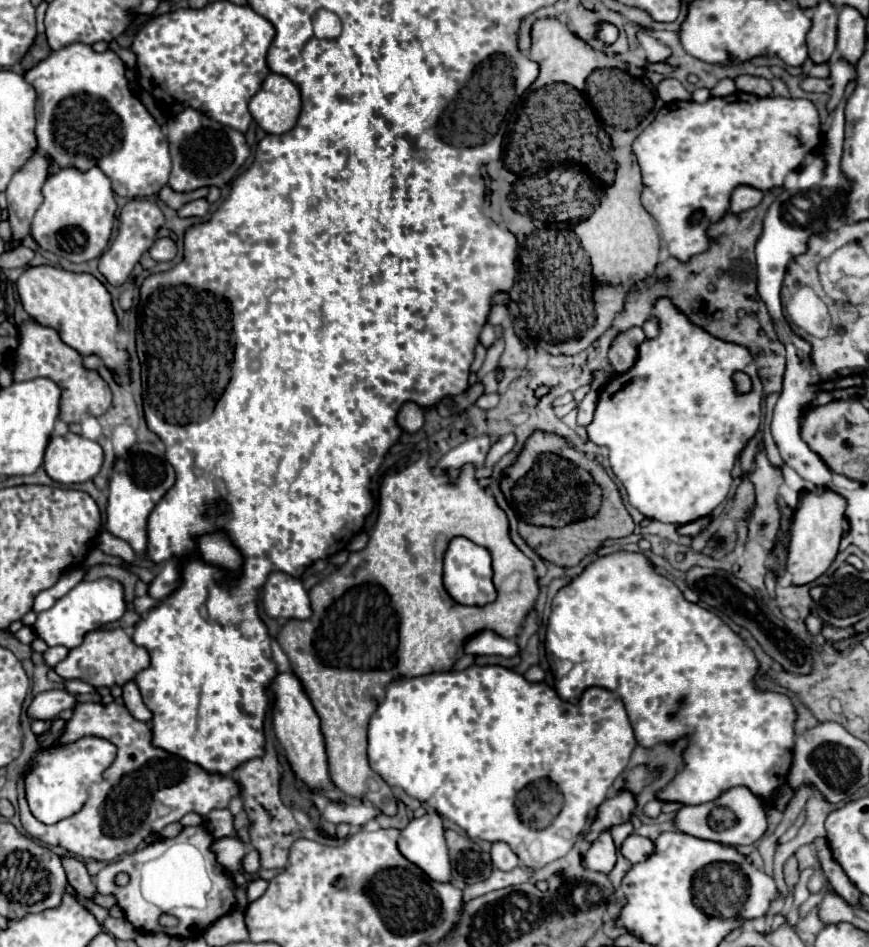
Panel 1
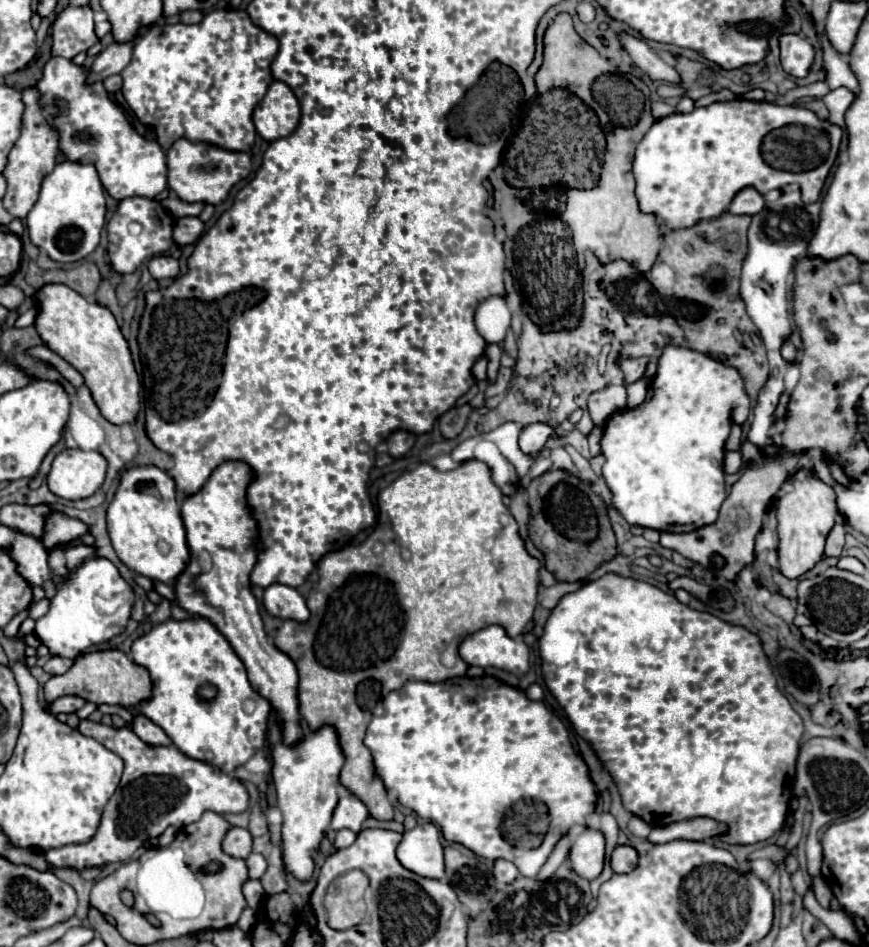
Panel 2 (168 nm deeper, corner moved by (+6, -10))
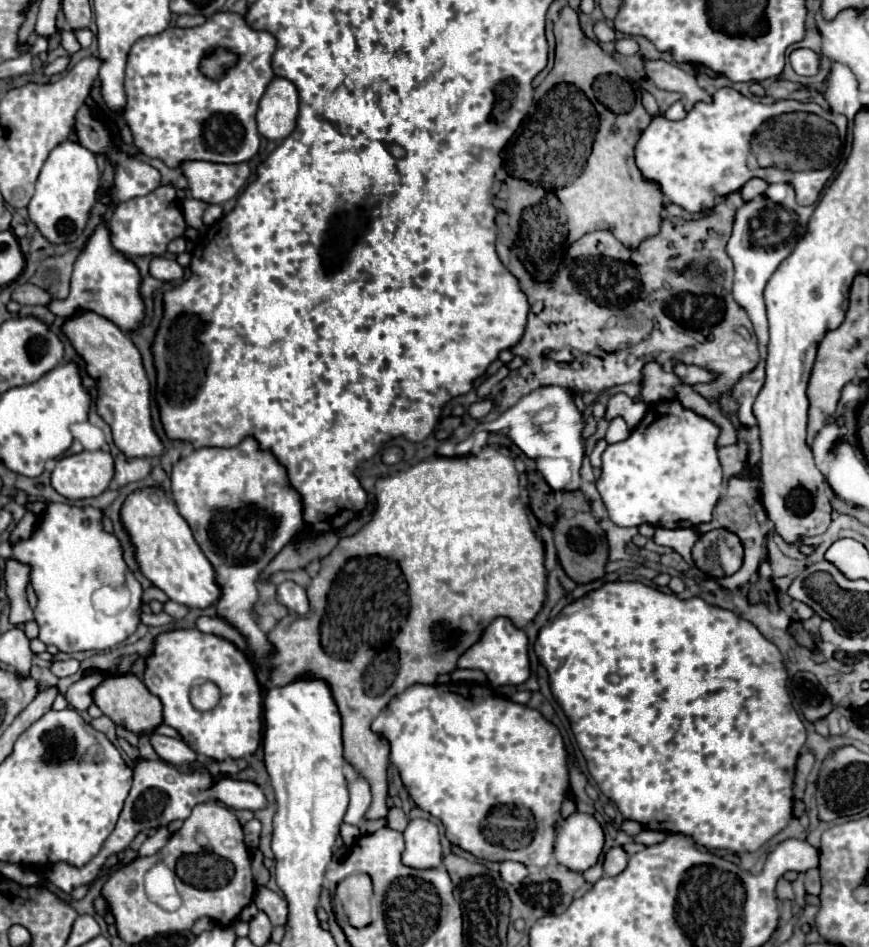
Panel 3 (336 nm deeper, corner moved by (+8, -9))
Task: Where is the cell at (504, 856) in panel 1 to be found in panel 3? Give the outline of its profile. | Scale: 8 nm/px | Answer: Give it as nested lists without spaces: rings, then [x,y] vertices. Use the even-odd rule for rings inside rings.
[[[501,862],[501,878],[509,884],[519,884],[527,876],[527,866],[521,862]]]

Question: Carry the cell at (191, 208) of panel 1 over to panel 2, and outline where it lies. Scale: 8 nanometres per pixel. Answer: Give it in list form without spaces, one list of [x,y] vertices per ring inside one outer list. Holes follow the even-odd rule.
[[[181,217],[175,221],[173,239],[177,245],[189,245],[203,231],[203,221],[199,217]]]

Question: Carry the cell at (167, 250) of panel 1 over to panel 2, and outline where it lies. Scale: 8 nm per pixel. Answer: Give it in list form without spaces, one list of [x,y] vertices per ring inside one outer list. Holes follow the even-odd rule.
[[[155,255],[153,259],[149,259],[147,269],[153,279],[167,279],[167,277],[173,279],[179,273],[179,263],[167,255]]]

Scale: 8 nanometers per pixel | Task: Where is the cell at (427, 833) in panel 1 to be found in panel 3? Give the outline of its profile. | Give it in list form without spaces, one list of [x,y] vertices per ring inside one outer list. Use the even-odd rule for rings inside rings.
[[[415,818],[409,820],[405,832],[403,864],[411,868],[437,868],[442,863],[442,848],[439,842],[439,828],[431,820]]]

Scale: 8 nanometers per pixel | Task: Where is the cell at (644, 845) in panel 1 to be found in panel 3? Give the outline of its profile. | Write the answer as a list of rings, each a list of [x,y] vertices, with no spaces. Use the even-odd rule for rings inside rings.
[[[619,846],[611,848],[603,858],[603,870],[607,876],[617,876],[619,872],[625,870],[625,866],[627,866],[627,854]]]

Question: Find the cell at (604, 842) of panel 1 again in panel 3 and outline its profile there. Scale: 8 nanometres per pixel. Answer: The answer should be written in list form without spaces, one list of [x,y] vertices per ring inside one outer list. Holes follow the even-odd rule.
[[[575,810],[569,818],[561,818],[555,824],[555,860],[569,870],[583,872],[591,868],[603,850],[603,828],[601,824]]]

